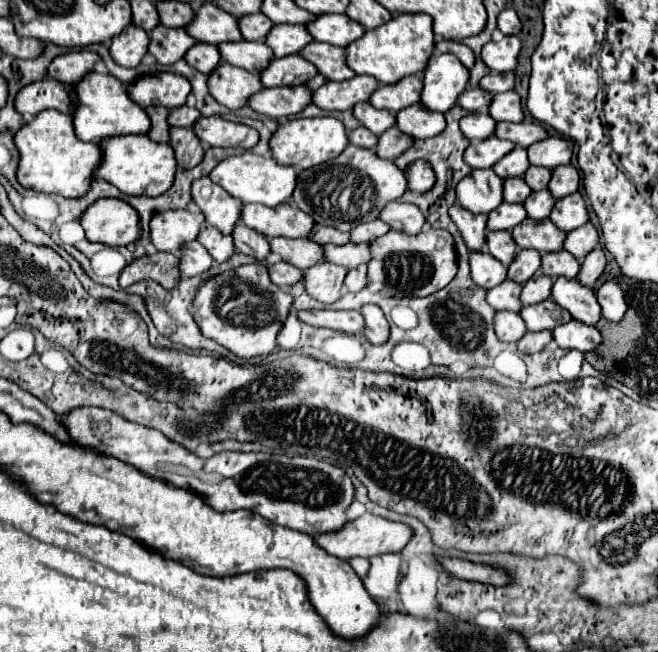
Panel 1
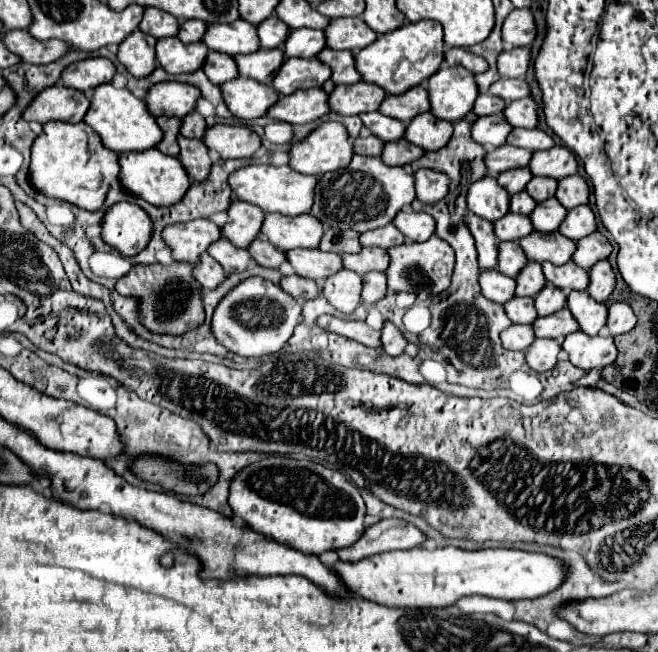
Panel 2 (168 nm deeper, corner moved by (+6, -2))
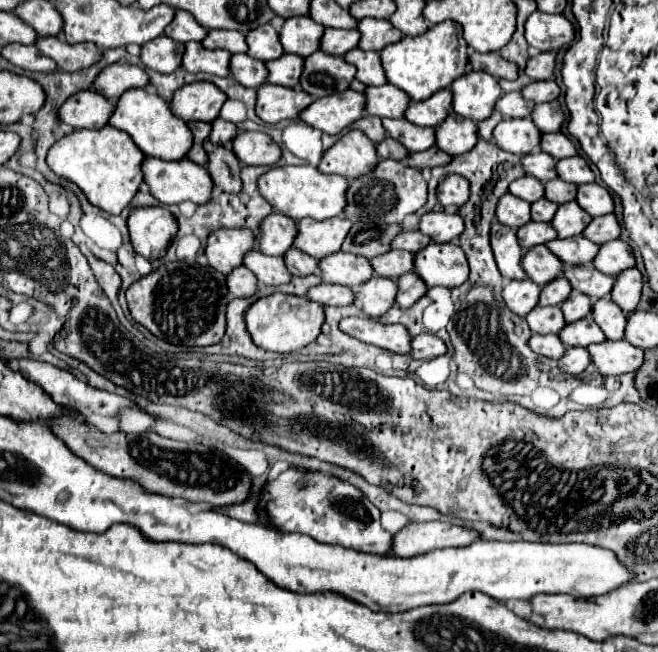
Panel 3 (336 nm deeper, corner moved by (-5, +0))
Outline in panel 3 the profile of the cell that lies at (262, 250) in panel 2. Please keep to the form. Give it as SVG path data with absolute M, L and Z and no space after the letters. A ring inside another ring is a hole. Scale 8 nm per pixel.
M296 248L288 250L288 254L284 256L284 262L294 276L310 276L318 272L318 260Z

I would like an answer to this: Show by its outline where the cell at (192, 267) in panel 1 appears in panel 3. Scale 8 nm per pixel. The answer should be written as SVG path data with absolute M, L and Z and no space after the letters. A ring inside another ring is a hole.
M240 266L234 272L230 272L226 276L226 284L230 294L238 298L252 298L258 290L258 280L246 266Z

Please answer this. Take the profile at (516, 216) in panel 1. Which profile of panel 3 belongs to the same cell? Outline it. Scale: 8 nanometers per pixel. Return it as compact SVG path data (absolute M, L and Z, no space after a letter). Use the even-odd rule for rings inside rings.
M528 222L518 230L518 242L524 250L530 250L538 244L546 244L550 240L558 238L556 230L546 222Z

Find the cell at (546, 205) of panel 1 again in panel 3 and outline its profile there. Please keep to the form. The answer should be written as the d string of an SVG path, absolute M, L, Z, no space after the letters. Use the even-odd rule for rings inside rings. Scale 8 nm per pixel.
M576 202L562 204L552 220L552 226L558 232L558 238L572 238L584 232L584 228L592 222L592 216L584 212Z

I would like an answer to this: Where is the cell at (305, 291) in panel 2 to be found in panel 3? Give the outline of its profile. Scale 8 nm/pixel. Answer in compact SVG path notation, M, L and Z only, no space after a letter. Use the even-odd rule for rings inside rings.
M320 284L308 290L308 298L314 302L320 302L324 306L348 306L354 302L356 292L348 286L340 286L340 284Z

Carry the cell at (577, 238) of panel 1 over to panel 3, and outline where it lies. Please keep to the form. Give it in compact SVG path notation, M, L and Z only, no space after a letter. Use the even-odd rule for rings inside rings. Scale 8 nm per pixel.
M612 240L600 246L600 254L592 262L600 272L616 276L628 268L636 266L636 258L632 254L632 248L628 242Z

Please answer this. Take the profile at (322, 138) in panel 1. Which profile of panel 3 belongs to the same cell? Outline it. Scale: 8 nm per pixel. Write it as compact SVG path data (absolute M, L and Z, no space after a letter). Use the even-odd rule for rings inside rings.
M360 130L348 132L340 142L324 152L318 168L324 174L340 174L348 180L370 174L376 168L378 154L374 142Z

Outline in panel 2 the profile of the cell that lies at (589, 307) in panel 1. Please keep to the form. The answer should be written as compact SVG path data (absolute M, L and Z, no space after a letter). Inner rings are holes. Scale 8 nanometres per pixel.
M569 292L567 306L579 322L579 328L589 336L599 334L607 322L607 306L593 300L587 292Z

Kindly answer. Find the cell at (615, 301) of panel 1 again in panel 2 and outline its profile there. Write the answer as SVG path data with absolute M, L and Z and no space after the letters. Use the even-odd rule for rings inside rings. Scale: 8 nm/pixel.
M613 302L613 304L609 306L607 330L609 330L613 336L619 336L619 334L629 332L635 324L637 324L637 318L635 318L633 310L629 308L629 304L625 304L625 302Z

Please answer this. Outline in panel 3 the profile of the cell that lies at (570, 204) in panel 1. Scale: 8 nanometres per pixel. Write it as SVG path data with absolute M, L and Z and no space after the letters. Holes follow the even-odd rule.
M606 214L606 216L598 216L594 218L588 228L584 230L584 236L596 244L604 244L610 240L620 238L620 224L616 220L614 214Z

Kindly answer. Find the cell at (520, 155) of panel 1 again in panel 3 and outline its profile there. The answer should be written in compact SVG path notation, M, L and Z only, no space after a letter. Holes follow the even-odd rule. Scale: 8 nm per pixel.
M522 176L510 184L510 194L532 204L532 202L544 198L544 184L532 176Z

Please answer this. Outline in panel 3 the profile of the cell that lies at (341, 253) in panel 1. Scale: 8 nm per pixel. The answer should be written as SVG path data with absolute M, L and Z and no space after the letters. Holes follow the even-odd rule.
M390 250L388 254L376 256L370 260L374 266L374 272L384 278L400 278L406 272L414 270L414 254L404 250Z

